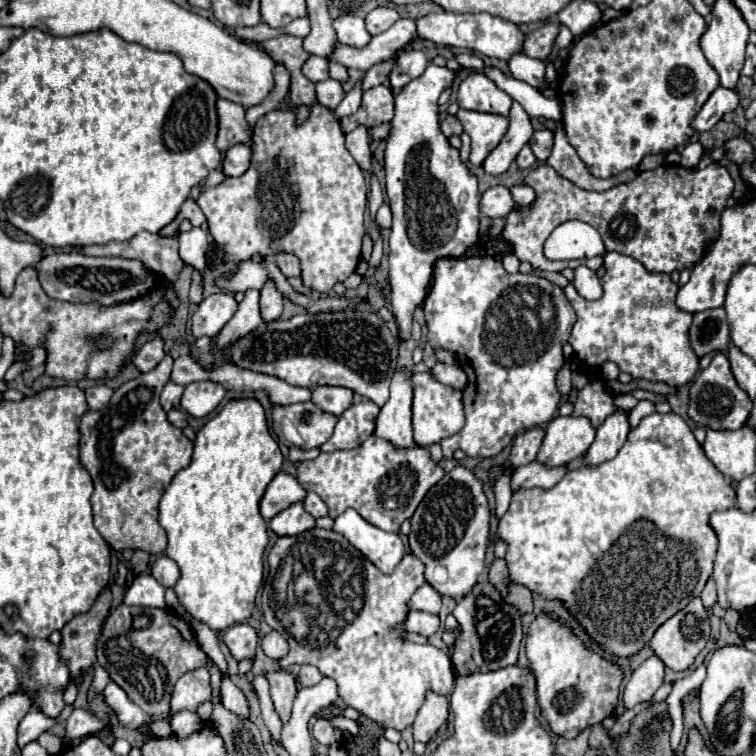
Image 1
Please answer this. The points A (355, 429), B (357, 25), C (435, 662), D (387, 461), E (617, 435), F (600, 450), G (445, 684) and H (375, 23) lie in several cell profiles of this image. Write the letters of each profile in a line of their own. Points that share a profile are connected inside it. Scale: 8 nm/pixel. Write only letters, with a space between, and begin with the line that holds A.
A
B
C G
D
E F
H

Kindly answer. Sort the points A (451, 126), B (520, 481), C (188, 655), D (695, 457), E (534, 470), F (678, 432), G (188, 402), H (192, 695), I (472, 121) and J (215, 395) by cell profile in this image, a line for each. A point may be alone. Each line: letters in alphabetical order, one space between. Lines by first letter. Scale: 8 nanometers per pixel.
A
B E
C
D F
G J
H
I

